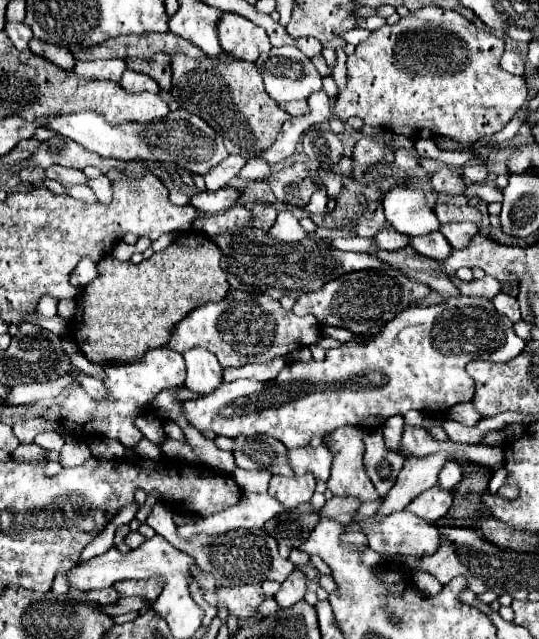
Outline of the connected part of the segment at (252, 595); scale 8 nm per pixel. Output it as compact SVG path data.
M263 581L253 585L235 585L235 587L219 587L215 591L203 591L207 603L217 607L227 607L229 615L239 621L247 621L257 615L257 607L263 599L275 597L279 591L279 583Z

